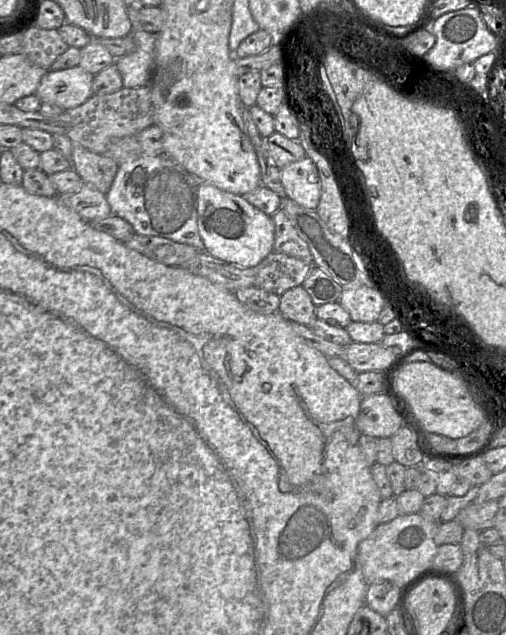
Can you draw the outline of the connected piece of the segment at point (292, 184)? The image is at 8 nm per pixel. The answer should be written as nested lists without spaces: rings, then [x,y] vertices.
[[[307,156],[281,168],[286,196],[308,209],[316,209],[321,196],[321,181],[315,163]]]

